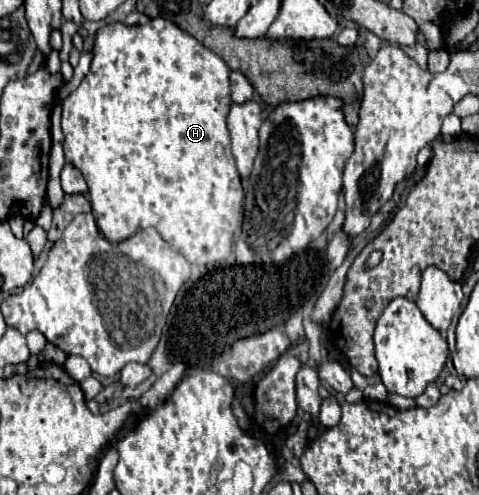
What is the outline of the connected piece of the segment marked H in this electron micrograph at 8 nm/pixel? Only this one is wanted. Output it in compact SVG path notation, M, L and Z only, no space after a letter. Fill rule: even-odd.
M163 17L151 19L147 25L113 23L113 25L105 25L103 29L97 31L91 71L85 75L81 85L63 99L61 127L63 127L63 135L65 135L65 141L63 141L65 161L75 165L83 173L83 177L89 185L89 201L93 207L97 227L111 243L119 243L119 241L131 237L131 233L135 233L139 229L155 227L155 229L159 229L161 237L191 263L207 265L207 263L223 261L231 255L235 229L243 223L243 201L245 201L241 177L235 167L235 159L231 151L229 129L225 125L225 117L229 113L231 104L229 67L225 65L225 61L219 55L205 49L203 45L199 45L199 41L195 41L189 33L183 33L177 25L165 21Z

